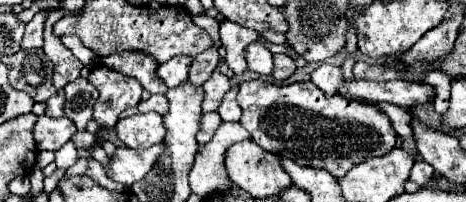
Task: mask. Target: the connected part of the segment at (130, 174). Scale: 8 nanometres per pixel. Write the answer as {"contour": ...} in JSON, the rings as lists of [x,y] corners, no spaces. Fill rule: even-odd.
{"contour":[[[155,144],[145,150],[131,150],[131,148],[117,148],[117,152],[111,156],[111,164],[107,170],[107,176],[115,182],[121,182],[125,186],[131,186],[139,182],[147,172],[155,166],[163,152],[165,144]]]}

